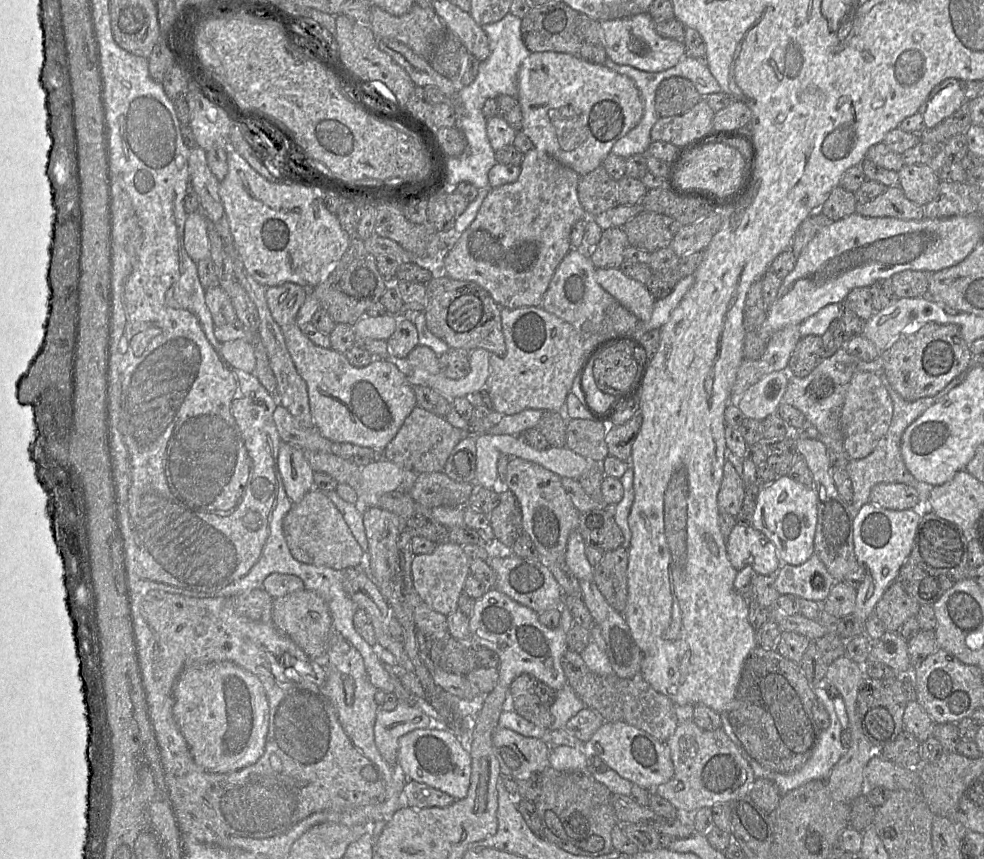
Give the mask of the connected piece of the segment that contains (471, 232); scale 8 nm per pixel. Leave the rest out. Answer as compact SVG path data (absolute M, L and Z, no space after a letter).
M535 147L524 154L520 167L521 172L515 182L489 189L489 192L483 200L475 219L465 231L454 238L452 247L448 250L446 256L444 257L444 273L447 276L455 280L476 283L485 289L501 308L541 306L544 294L548 289L549 283L558 265L572 249L570 242L571 228L577 221L588 217L578 198L578 182L580 175L574 170L562 165L554 158Z

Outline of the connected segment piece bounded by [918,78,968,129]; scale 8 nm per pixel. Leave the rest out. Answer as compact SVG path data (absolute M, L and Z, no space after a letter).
M950 78L941 82L930 92L918 113L923 117L924 127L931 129L967 103L960 80Z

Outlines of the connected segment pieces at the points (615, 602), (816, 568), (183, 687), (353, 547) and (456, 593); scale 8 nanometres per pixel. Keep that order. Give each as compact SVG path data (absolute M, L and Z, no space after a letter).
M622 546L604 553L603 559L593 569L593 581L597 585L608 604L622 614L628 598L628 550Z
M813 554L800 565L781 564L774 575L779 594L823 603L836 583L820 558Z
M232 662L194 664L180 674L174 688L173 714L195 762L211 773L230 773L254 764L264 753L269 705L261 681Z
M313 488L303 499L294 503L283 519L283 533L292 556L303 563L324 565L333 569L346 569L363 566L365 551L355 539L341 512L324 492Z
M448 541L437 545L430 554L416 554L412 560L413 586L424 602L445 616L458 609L458 599L464 591L466 578L470 575L470 558L463 546Z

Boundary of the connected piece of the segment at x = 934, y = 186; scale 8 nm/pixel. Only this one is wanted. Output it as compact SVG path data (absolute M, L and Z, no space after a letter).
M904 165L897 173L898 186L911 202L925 206L936 198L941 181L928 165Z

